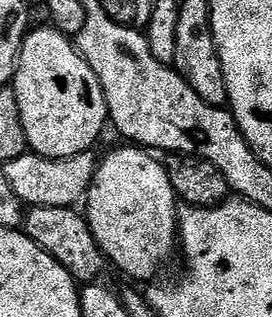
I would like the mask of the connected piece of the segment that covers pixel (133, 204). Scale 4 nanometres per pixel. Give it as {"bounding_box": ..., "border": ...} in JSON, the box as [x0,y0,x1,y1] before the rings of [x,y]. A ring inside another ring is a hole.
{"bounding_box":[85,144,179,278],"border":[[[123,144],[123,147],[120,150],[115,150],[112,154],[107,154],[104,158],[101,158],[101,161],[96,165],[95,175],[91,181],[91,186],[87,189],[87,196],[85,199],[85,217],[89,228],[93,232],[93,236],[97,240],[97,244],[103,250],[103,255],[107,257],[108,263],[112,267],[115,266],[123,274],[128,274],[131,278],[151,278],[167,261],[171,258],[171,253],[176,253],[177,250],[177,239],[179,236],[179,206],[177,205],[177,199],[175,196],[175,189],[173,184],[169,180],[167,175],[167,167],[162,161],[159,162],[158,157],[152,156],[146,149],[140,148],[134,144]]]}

